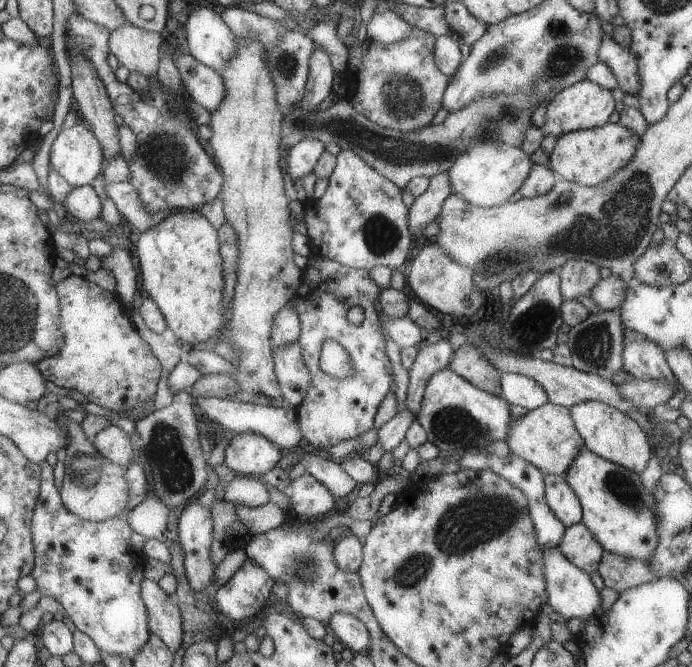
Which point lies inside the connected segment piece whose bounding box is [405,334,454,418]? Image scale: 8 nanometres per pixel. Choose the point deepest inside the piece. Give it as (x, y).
(434, 357)

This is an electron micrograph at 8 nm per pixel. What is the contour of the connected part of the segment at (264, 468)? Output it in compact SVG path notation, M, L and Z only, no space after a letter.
M248 431L237 434L225 450L223 469L259 478L272 470L281 458L281 448L266 435Z

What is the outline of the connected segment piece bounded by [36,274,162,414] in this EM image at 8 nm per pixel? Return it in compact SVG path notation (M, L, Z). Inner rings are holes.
M74 274L55 287L61 302L63 345L58 355L36 364L50 387L76 389L90 402L119 414L153 401L162 367L128 316L122 298Z

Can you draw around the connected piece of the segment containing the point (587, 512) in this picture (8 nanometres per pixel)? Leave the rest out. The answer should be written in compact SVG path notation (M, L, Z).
M584 449L565 472L583 508L582 522L605 551L647 562L658 544L655 496L641 484L640 475Z

